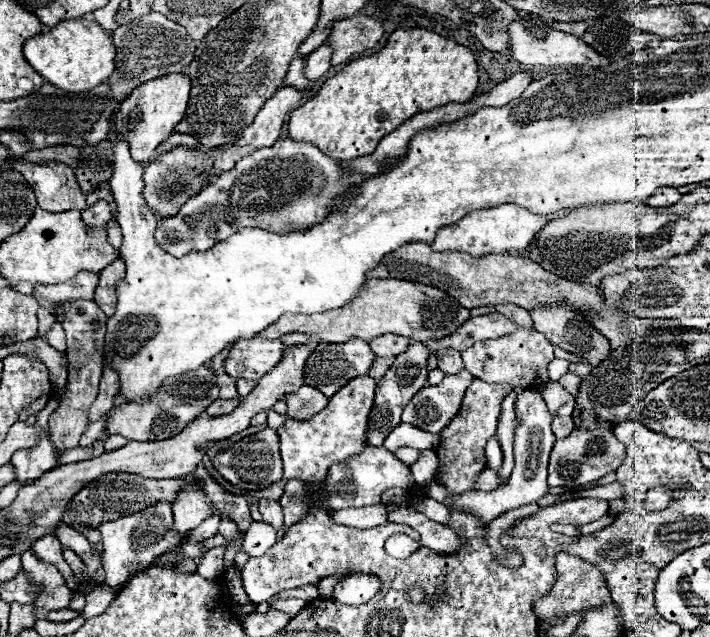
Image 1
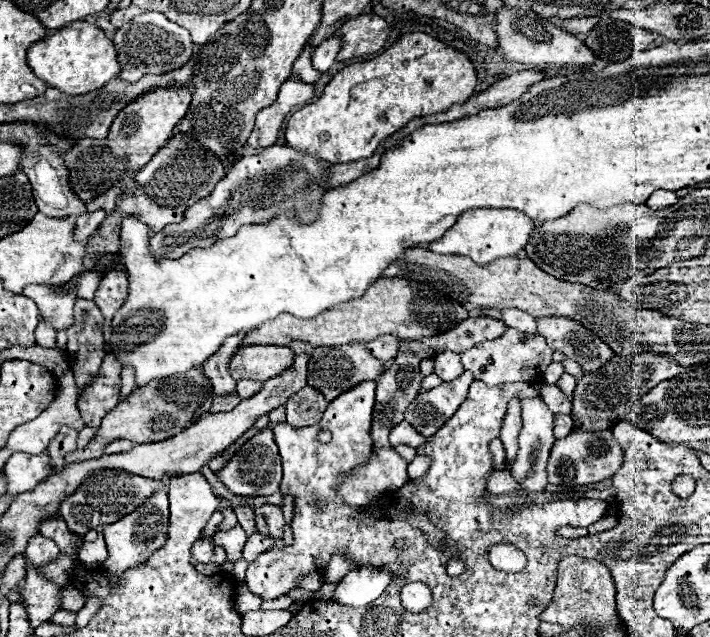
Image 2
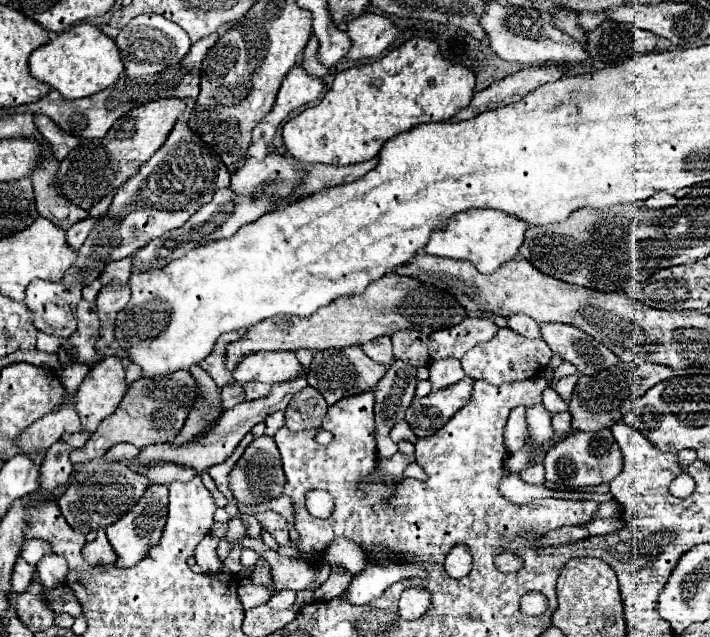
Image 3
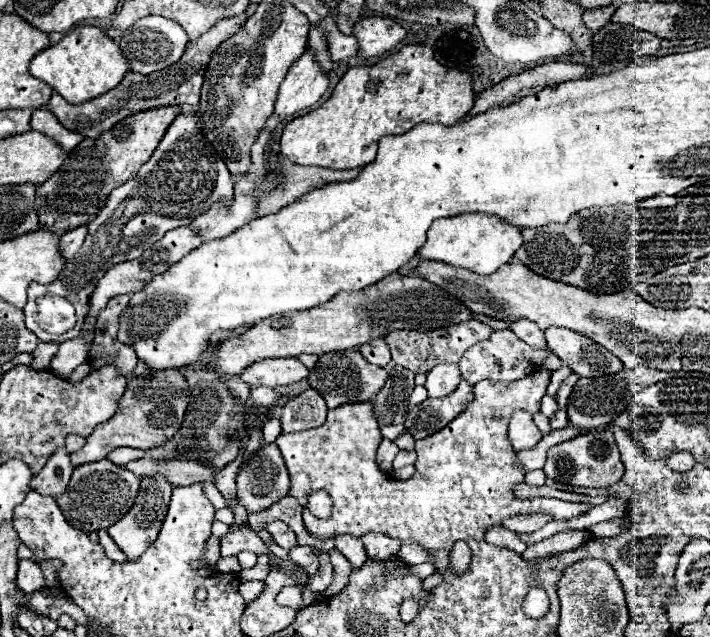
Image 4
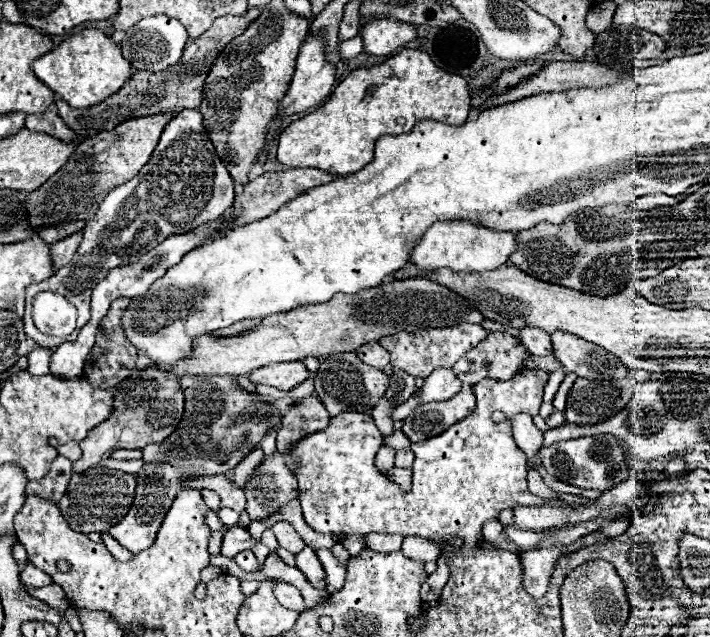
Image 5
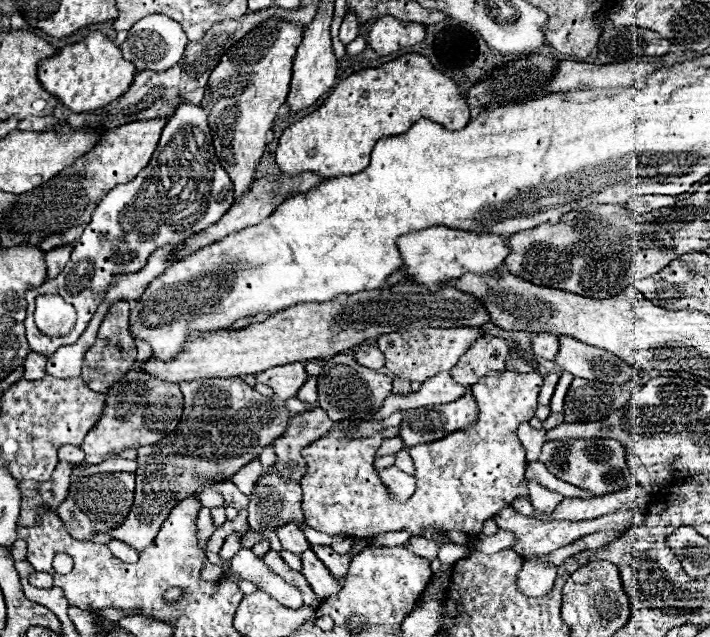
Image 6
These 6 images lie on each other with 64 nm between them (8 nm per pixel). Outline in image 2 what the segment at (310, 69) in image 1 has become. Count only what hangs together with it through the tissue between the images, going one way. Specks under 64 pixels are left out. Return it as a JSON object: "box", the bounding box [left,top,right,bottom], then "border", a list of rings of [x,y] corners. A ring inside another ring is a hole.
{"box":[312,36,342,72],"border":[[[330,36],[330,38],[326,38],[320,46],[316,46],[314,52],[312,52],[314,70],[326,72],[326,70],[336,62],[336,56],[338,56],[340,46],[342,46],[342,42],[340,42],[338,36]]]}

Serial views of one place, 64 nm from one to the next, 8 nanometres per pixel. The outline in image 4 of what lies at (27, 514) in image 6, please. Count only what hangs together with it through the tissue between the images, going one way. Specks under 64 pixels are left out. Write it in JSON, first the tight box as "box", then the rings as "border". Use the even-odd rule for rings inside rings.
{"box":[30,446,74,498],"border":[[[64,446],[56,448],[56,452],[48,458],[46,466],[40,470],[40,474],[36,474],[30,482],[32,490],[40,492],[40,494],[48,494],[58,498],[66,486],[68,486],[68,478],[72,476],[74,466],[70,464],[70,456],[66,452]]]}

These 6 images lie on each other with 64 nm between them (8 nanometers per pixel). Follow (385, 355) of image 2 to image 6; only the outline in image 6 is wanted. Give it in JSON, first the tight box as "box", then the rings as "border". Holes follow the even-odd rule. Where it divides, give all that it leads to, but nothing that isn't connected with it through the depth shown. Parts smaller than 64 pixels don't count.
{"box":[354,346,384,370],"border":[[[360,346],[354,352],[354,358],[370,370],[380,370],[384,366],[384,354],[380,354],[378,346]]]}

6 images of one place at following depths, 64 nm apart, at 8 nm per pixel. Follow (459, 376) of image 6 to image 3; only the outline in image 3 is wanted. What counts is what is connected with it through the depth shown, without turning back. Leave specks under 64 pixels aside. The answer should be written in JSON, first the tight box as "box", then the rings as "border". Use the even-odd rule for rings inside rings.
{"box":[460,328,552,386],"border":[[[500,328],[498,334],[490,342],[482,342],[474,346],[462,356],[460,362],[466,376],[470,376],[472,380],[486,380],[486,382],[492,382],[494,386],[500,386],[504,382],[518,382],[518,380],[528,380],[528,378],[544,374],[550,362],[550,356],[552,356],[552,350],[542,338],[530,340],[516,334],[514,330]]]}

